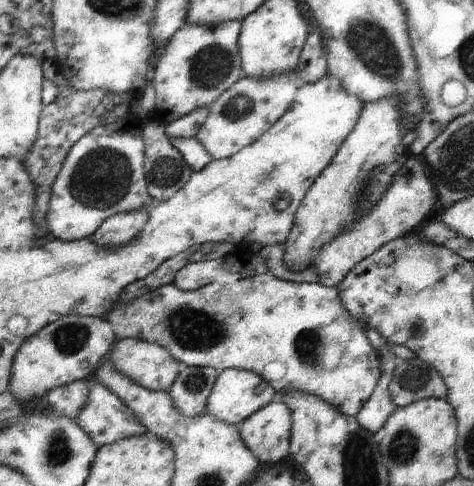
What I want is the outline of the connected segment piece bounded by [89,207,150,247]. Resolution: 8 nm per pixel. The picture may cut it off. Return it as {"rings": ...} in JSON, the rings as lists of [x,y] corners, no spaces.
{"rings":[[[148,207],[126,213],[117,213],[104,220],[89,238],[102,247],[117,247],[137,234],[148,219]]]}

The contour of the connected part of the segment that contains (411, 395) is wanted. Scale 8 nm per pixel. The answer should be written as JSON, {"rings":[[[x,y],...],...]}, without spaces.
{"rings":[[[416,356],[408,361],[395,358],[388,393],[396,407],[406,407],[431,397],[447,398],[447,389],[440,374]]]}

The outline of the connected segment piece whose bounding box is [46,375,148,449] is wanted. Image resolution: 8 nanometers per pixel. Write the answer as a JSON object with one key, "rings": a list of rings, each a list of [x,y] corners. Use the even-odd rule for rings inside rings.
{"rings":[[[93,375],[88,380],[78,380],[77,382],[51,389],[46,394],[46,400],[50,404],[51,411],[74,419],[80,428],[91,437],[98,449],[109,443],[135,435],[144,435],[148,432],[124,405],[124,402],[121,402]]]}

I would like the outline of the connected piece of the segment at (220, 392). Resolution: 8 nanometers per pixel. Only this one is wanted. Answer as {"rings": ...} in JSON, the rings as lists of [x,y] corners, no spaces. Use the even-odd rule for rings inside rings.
{"rings":[[[243,369],[224,370],[218,374],[204,412],[219,422],[224,422],[224,425],[238,426],[254,412],[276,401],[276,394],[276,384],[268,382],[265,377]]]}

